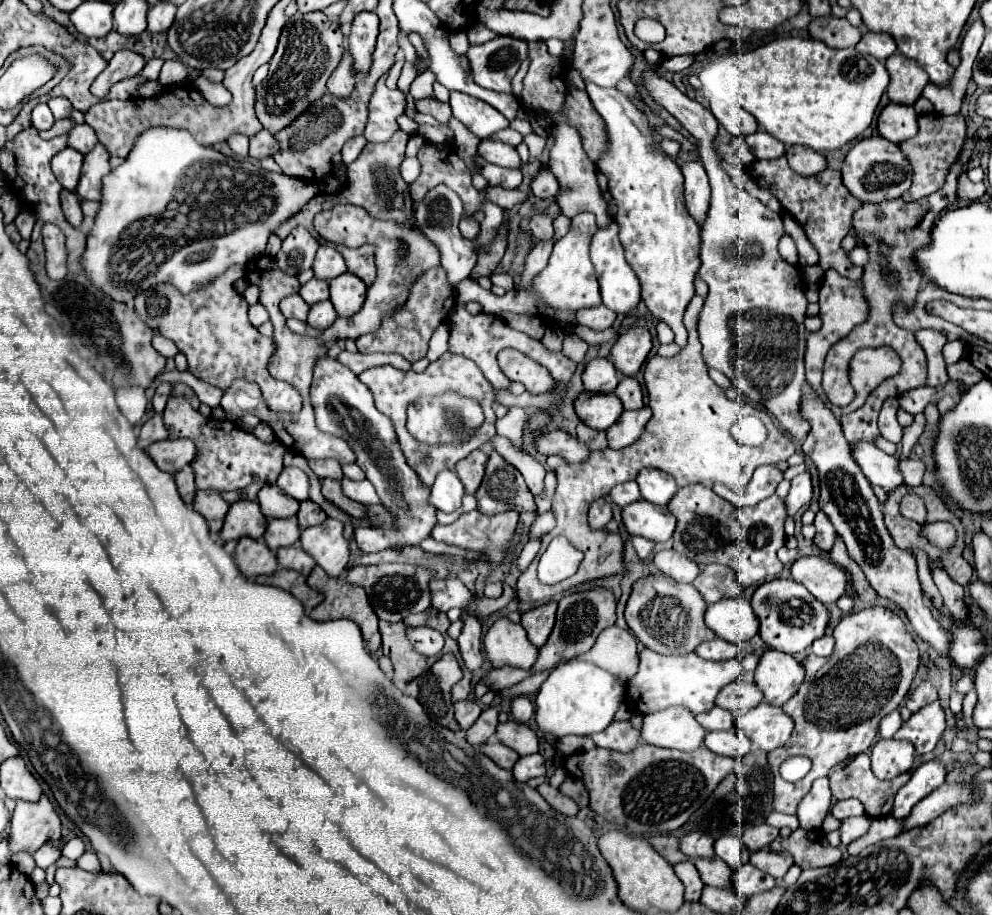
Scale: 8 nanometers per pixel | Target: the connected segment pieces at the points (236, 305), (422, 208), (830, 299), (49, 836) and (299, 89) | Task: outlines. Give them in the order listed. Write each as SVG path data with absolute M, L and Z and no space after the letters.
M239 265L229 267L221 277L215 277L209 285L195 289L193 293L177 293L173 285L161 283L153 289L147 289L135 297L137 315L151 327L157 329L163 337L171 339L177 349L187 357L187 371L197 379L227 389L233 379L243 377L255 381L261 391L267 407L281 413L299 413L301 395L293 385L277 381L267 373L267 361L273 355L273 339L263 337L247 319L249 303L233 289L233 281L243 277Z
M439 185L435 189L431 189L425 197L425 201L421 201L417 205L417 221L421 231L441 249L441 267L447 271L447 283L451 289L455 289L463 279L467 279L473 271L473 267L477 265L477 253L473 249L473 243L469 243L461 233L459 233L459 221L463 215L463 205L461 199L457 197L457 193L453 193L451 189L447 189L445 185Z
M827 269L825 271L825 281L823 281L823 287L821 287L821 293L819 293L819 317L823 321L823 327L815 333L809 335L807 339L807 353L805 353L805 373L807 373L807 383L811 385L811 389L817 393L817 397L827 403L827 397L821 389L821 371L823 371L823 359L827 357L827 351L837 343L841 341L845 335L849 335L849 331L855 327L855 325L861 325L865 319L867 319L867 313L869 313L869 307L863 299L863 293L861 293L861 281L851 281L851 279L845 279L841 277L835 269Z
M41 795L37 803L17 801L11 817L9 849L11 853L35 853L45 843L57 843L61 839L61 819L47 795Z
M321 11L293 15L283 27L279 47L271 59L269 75L257 87L255 111L263 127L275 135L283 127L287 127L299 113L303 113L313 101L317 101L325 93L325 83L337 67L341 55L343 33L333 19L329 19Z

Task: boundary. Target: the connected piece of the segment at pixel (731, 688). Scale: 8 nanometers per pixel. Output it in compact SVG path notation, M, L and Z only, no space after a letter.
M737 679L719 691L715 703L739 717L745 715L749 709L757 707L761 701L763 693L755 683L745 683L743 679Z

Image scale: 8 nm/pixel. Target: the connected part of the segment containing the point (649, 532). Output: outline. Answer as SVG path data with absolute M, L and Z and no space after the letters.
M641 499L623 507L623 525L631 535L639 535L655 543L665 543L675 531L675 517L667 507L659 507Z

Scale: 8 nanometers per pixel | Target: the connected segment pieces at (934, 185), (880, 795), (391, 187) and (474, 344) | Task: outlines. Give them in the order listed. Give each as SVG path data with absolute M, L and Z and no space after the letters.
M925 113L919 117L919 133L903 143L899 143L901 151L913 165L913 185L901 195L903 201L917 201L941 189L945 185L945 177L951 165L959 159L959 153L965 143L965 119L963 115L939 115L939 113Z
M859 753L845 769L831 773L829 781L837 801L855 797L865 805L865 813L869 817L883 817L891 813L895 793L909 781L909 777L911 775L905 773L891 781L881 781L871 771L869 753Z
M399 131L399 133L395 133L395 137L389 143L369 143L367 147L363 147L359 157L347 167L349 175L347 175L347 183L341 189L341 193L337 193L335 197L327 197L325 201L319 203L319 207L317 207L317 197L315 197L311 211L309 211L309 203L307 203L295 217L289 217L285 223L281 223L275 231L275 235L285 239L295 225L303 225L305 229L311 229L311 221L313 221L315 213L319 213L323 209L331 209L333 205L339 205L339 203L349 203L349 205L363 207L371 217L393 219L393 221L405 223L413 215L413 203L411 203L411 197L409 197L409 187L399 175L399 165L405 157L407 141L409 141L409 135Z
M463 303L455 305L455 309L449 315L453 327L451 327L451 337L449 337L449 351L469 357L471 361L477 363L477 367L483 371L485 379L491 383L491 387L509 387L509 379L503 375L503 371L499 371L497 365L497 353L501 349L517 349L521 353L527 353L531 359L537 359L537 363L541 363L543 367L549 369L549 373L553 375L555 381L569 381L571 375L575 373L575 363L571 359L567 359L563 353L549 353L541 341L531 339L529 335L515 331L511 327L505 325L505 321L501 321L495 315L487 315L487 313L479 313L479 315L471 315Z

